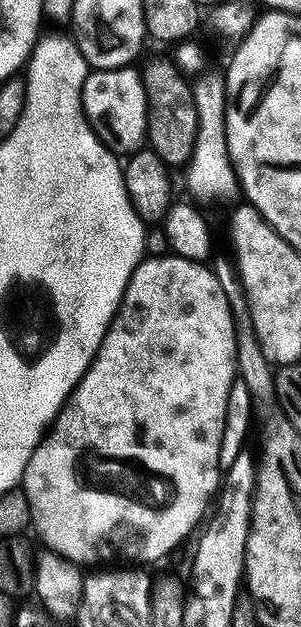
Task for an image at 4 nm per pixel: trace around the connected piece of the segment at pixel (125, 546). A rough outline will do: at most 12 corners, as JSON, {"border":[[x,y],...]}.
{"border":[[144,256],[29,455],[80,567],[169,556],[221,484],[237,335]]}

